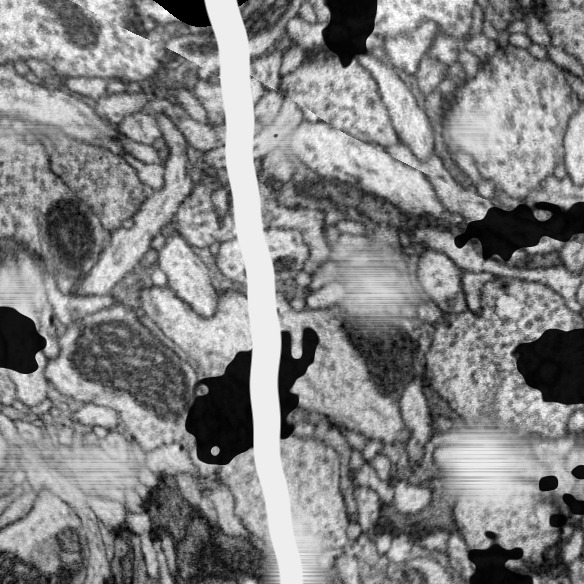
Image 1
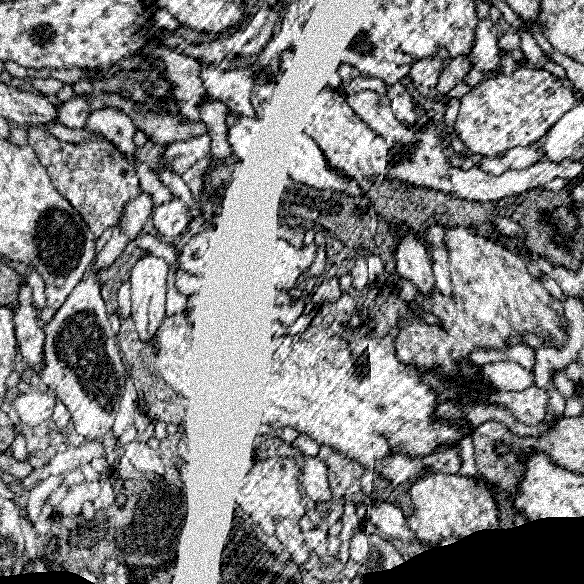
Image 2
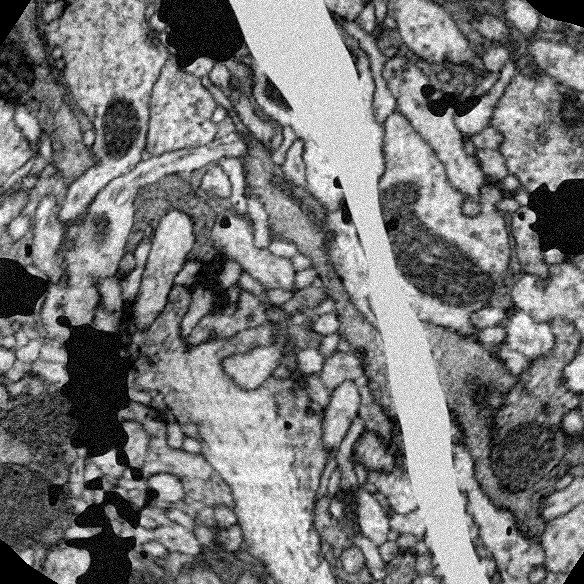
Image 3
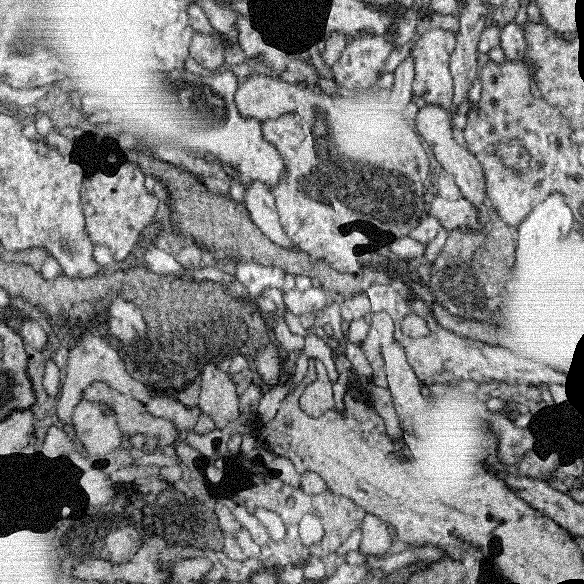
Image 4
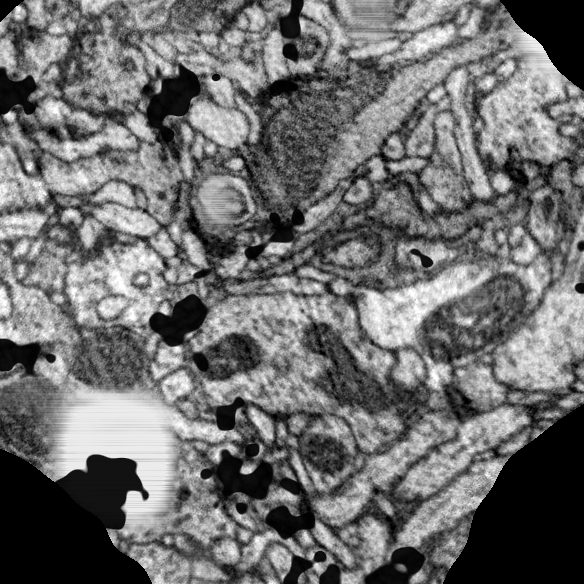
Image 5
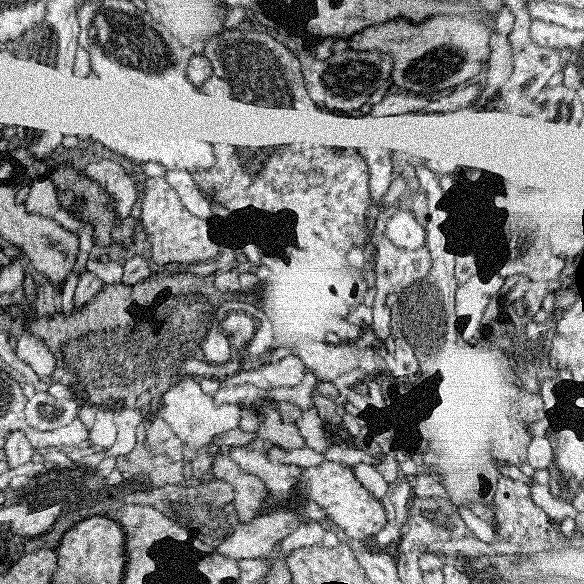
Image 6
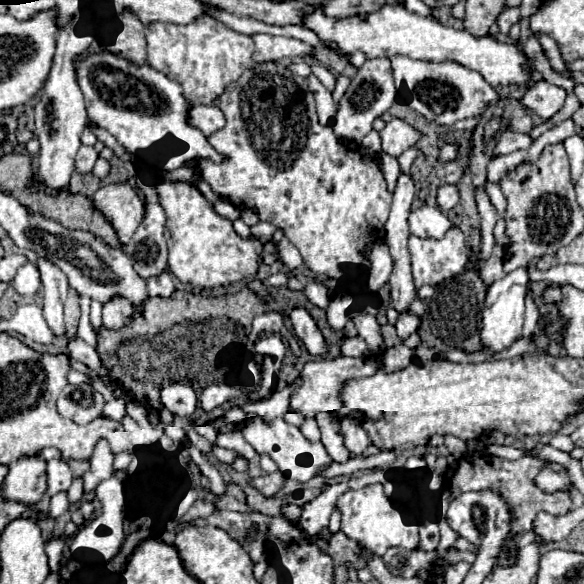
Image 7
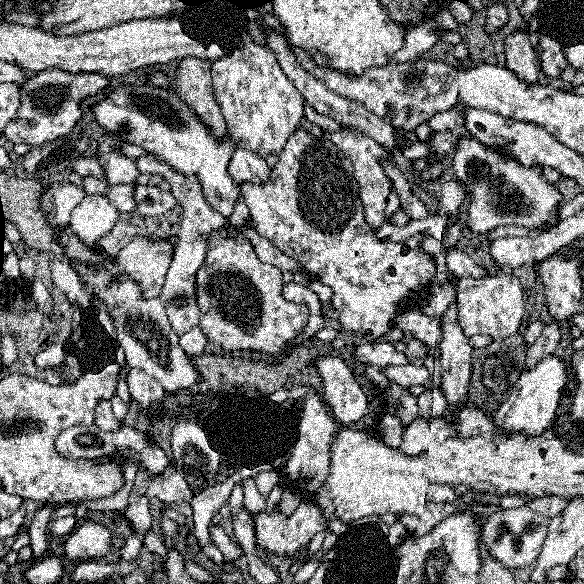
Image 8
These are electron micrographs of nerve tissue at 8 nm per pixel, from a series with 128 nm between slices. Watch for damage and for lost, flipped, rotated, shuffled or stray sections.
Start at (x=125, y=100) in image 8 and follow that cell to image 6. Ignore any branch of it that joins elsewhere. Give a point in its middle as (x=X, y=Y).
(x=138, y=60)

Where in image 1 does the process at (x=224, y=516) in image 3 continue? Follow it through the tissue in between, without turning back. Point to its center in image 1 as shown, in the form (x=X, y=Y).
(x=415, y=410)

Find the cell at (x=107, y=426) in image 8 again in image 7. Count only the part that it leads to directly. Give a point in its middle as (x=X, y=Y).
(x=80, y=351)

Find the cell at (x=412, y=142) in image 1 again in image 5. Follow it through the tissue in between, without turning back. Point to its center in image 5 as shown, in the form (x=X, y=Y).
(x=407, y=375)

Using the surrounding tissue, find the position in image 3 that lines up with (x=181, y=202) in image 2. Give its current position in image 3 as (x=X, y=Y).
(x=239, y=176)

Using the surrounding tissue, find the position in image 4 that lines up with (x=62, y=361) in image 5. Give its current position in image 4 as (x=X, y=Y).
(x=491, y=331)

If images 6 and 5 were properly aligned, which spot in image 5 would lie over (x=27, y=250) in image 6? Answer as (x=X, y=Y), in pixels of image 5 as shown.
(x=448, y=111)

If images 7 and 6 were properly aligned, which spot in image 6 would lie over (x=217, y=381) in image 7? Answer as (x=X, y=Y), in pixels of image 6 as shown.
(x=181, y=364)

